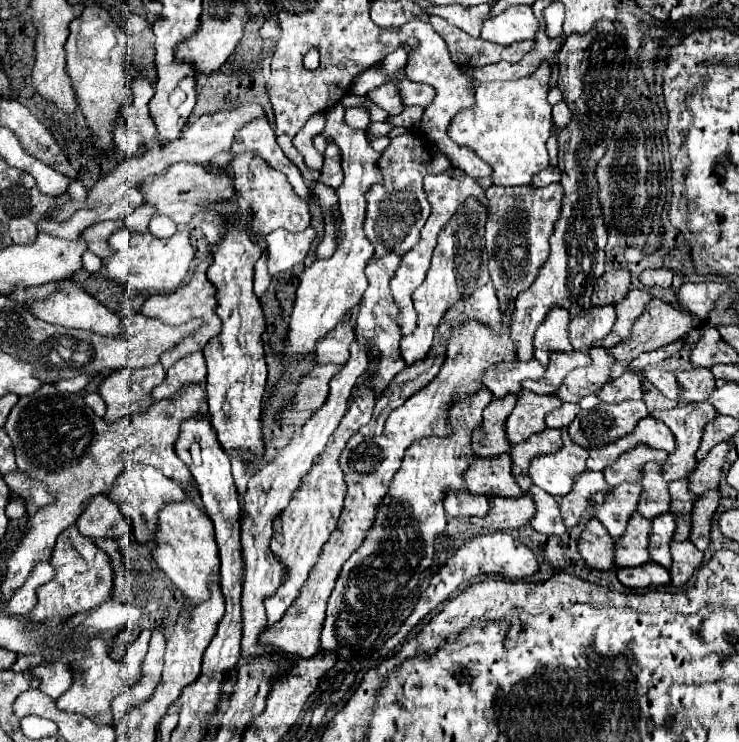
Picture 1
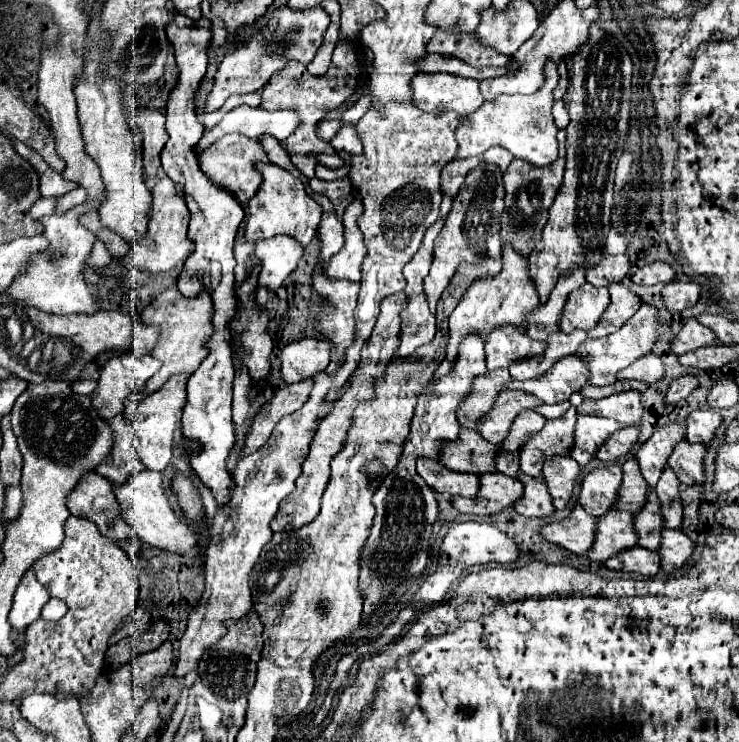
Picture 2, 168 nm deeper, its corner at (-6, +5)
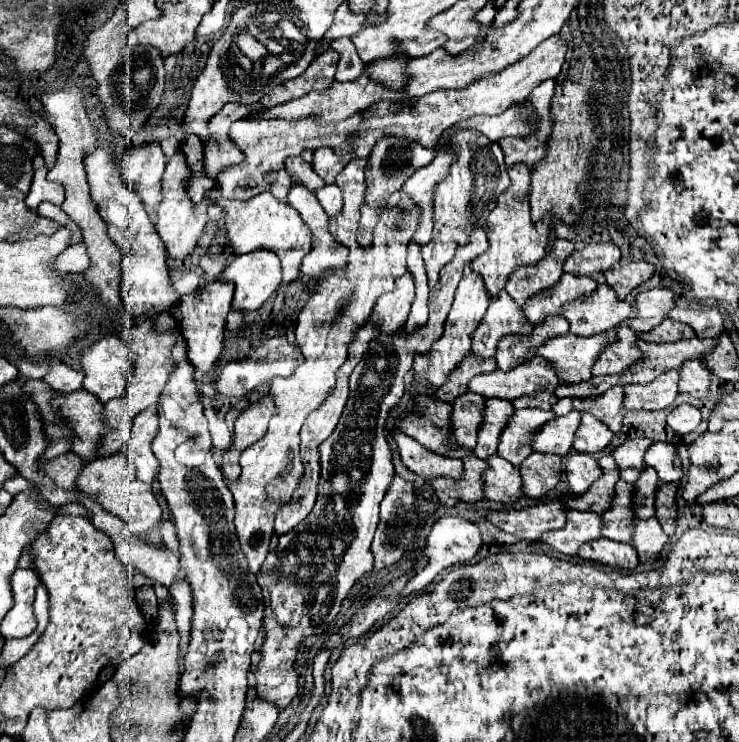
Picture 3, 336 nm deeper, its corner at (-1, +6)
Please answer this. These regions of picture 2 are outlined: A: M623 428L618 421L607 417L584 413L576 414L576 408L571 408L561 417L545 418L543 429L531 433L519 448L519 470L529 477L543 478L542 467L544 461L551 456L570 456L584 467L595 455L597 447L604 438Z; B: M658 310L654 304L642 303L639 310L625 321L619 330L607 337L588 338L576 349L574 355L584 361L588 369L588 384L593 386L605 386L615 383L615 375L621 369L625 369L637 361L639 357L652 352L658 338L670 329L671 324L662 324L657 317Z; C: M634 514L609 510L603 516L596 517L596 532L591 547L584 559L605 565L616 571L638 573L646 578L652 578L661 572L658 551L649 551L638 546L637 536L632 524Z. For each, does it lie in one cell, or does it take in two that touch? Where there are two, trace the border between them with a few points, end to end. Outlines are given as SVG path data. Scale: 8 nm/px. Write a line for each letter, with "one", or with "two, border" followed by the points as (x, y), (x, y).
A: two, border (576, 414), (573, 439), (567, 451), (570, 455)
B: one
C: two, border (637, 545), (635, 544), (620, 550), (601, 563)

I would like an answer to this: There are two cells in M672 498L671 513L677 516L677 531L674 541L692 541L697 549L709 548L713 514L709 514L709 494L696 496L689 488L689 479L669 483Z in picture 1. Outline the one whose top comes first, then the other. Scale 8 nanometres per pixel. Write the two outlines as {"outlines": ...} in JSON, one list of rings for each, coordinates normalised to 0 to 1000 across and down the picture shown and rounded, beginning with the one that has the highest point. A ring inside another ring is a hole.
{"outlines":[[[[932,646],[907,650],[905,664],[909,671],[908,691],[913,691],[916,695],[916,716],[912,720],[912,729],[934,729],[936,687],[942,667],[932,658]]],[[[959,666],[942,668],[935,702],[936,710],[932,726],[946,743],[954,744],[962,730],[959,717],[962,717],[965,706],[965,693],[959,693]]]]}

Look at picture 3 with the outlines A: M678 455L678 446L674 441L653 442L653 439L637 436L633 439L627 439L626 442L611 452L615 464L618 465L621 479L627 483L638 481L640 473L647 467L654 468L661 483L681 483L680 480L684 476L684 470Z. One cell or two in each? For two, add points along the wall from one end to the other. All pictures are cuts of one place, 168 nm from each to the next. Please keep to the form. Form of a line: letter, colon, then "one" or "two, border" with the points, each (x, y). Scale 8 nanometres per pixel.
A: two, border (653, 442), (646, 449), (642, 457), (642, 461), (647, 466)

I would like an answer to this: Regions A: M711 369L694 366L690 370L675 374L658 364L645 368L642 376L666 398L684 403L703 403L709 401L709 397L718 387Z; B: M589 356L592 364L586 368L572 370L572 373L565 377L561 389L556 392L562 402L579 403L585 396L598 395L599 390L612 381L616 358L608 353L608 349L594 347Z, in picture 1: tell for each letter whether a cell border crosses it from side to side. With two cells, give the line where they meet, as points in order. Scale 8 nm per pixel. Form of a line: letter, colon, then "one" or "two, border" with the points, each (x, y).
A: two, border (676, 374), (676, 382), (681, 387), (680, 401)
B: one

